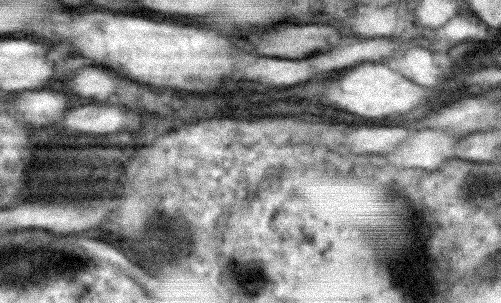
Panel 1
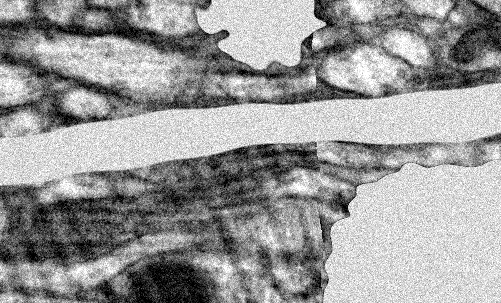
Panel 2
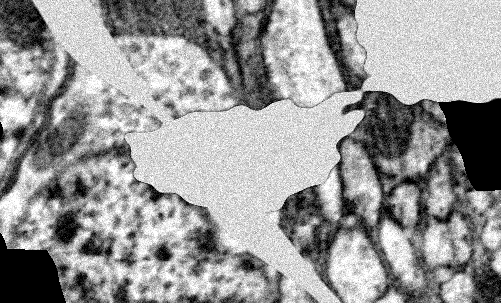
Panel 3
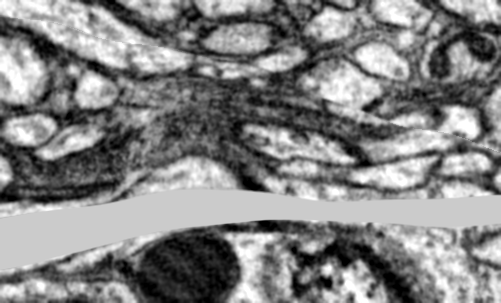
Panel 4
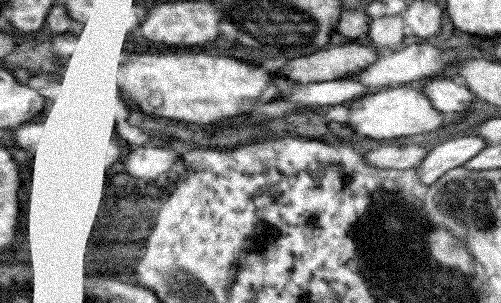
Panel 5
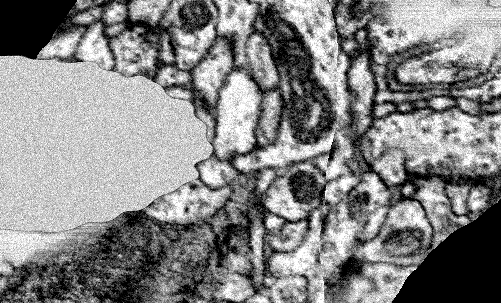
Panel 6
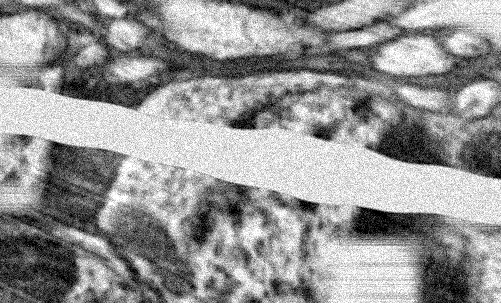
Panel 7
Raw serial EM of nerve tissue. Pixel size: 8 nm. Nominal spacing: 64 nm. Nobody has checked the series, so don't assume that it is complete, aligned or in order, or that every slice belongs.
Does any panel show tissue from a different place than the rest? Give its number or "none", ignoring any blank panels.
6

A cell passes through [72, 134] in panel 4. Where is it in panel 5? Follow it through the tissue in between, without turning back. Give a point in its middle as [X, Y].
[149, 163]

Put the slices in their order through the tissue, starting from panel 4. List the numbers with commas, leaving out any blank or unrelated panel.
4, 2, 1, 3, 5, 7

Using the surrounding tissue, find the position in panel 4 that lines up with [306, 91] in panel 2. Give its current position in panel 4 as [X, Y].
[289, 71]

